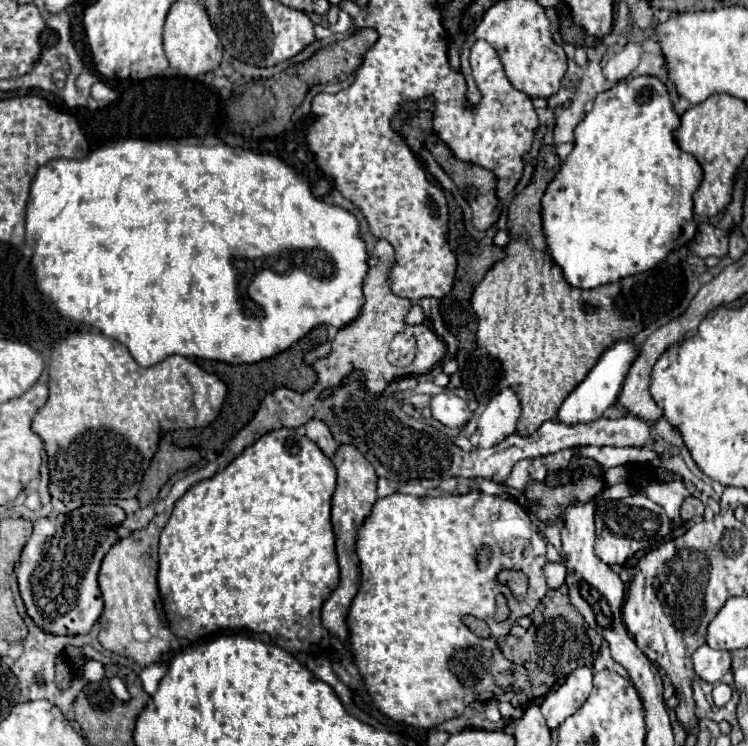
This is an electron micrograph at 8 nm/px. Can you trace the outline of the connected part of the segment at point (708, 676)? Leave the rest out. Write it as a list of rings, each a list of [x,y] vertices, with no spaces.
[[[708,644],[700,646],[694,654],[694,672],[708,684],[716,684],[720,682],[720,678],[730,670],[732,666],[732,658],[730,652],[726,650],[714,650]]]

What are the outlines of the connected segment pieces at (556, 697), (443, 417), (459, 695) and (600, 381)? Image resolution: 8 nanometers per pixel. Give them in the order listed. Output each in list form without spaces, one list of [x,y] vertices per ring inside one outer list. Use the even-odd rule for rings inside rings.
[[[592,666],[576,668],[566,676],[564,684],[546,694],[542,702],[542,714],[550,728],[558,728],[568,716],[572,716],[592,692]]]
[[[442,392],[442,394],[434,396],[430,402],[430,408],[432,408],[432,416],[448,428],[466,426],[474,414],[470,410],[470,406],[466,404],[466,400],[462,400],[460,396],[456,396],[452,392]]]
[[[476,490],[468,492],[468,494],[462,494],[462,496],[440,496],[440,498],[432,498],[432,496],[418,498],[418,496],[394,492],[394,494],[386,496],[386,498],[376,500],[376,504],[372,508],[372,514],[366,518],[366,522],[358,530],[356,552],[358,552],[358,558],[360,558],[360,590],[358,590],[356,598],[354,598],[350,614],[348,614],[348,628],[350,628],[350,642],[348,642],[348,646],[350,646],[350,652],[354,656],[354,664],[356,664],[358,672],[360,672],[360,676],[364,676],[368,694],[372,696],[374,704],[386,716],[390,716],[396,722],[406,722],[406,724],[416,726],[416,728],[432,728],[432,726],[438,726],[438,724],[442,724],[442,722],[446,722],[450,718],[460,716],[464,712],[464,708],[468,704],[472,704],[472,702],[476,702],[476,700],[478,702],[488,702],[492,698],[498,698],[500,694],[504,694],[502,688],[490,686],[490,684],[482,684],[482,680],[486,680],[486,672],[490,672],[490,668],[494,668],[494,664],[490,664],[490,660],[494,660],[494,652],[498,652],[498,674],[510,670],[514,674],[514,678],[516,678],[514,688],[522,688],[524,680],[528,678],[526,670],[520,668],[520,666],[510,664],[508,660],[504,660],[502,652],[498,648],[498,642],[496,642],[496,638],[508,634],[512,624],[520,618],[520,616],[510,616],[508,620],[496,624],[496,620],[494,620],[494,604],[496,604],[494,598],[496,598],[496,594],[504,592],[510,598],[510,590],[506,590],[506,586],[496,580],[496,574],[500,570],[506,570],[506,568],[522,570],[528,576],[530,594],[536,592],[536,604],[538,604],[544,598],[546,590],[548,590],[546,580],[544,580],[544,566],[546,566],[548,560],[546,560],[546,542],[544,542],[544,538],[540,534],[540,528],[536,526],[532,516],[516,500],[508,500],[508,498],[500,498],[500,496],[490,496],[490,494],[476,492]],[[466,614],[472,614],[472,616],[478,616],[478,618],[486,620],[490,630],[492,630],[492,636],[490,638],[478,638],[474,632],[470,632],[470,628],[466,628],[464,622],[462,622],[462,616],[466,616]]]
[[[620,340],[614,346],[610,346],[600,356],[600,360],[590,370],[590,374],[562,402],[562,406],[558,410],[558,422],[572,426],[572,424],[584,424],[584,422],[598,420],[616,402],[616,398],[618,398],[618,394],[622,390],[622,382],[626,378],[626,372],[630,368],[630,364],[634,362],[636,354],[638,354],[638,350],[632,346],[630,340]]]

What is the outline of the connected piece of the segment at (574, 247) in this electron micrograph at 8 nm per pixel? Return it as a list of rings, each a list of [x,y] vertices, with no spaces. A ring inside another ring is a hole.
[[[656,76],[626,78],[614,88],[600,92],[592,110],[576,126],[574,150],[542,198],[548,252],[572,286],[596,288],[652,270],[674,248],[694,238],[697,226],[692,194],[702,182],[702,166],[676,144],[674,130],[678,126],[680,116],[672,108],[668,88]]]

